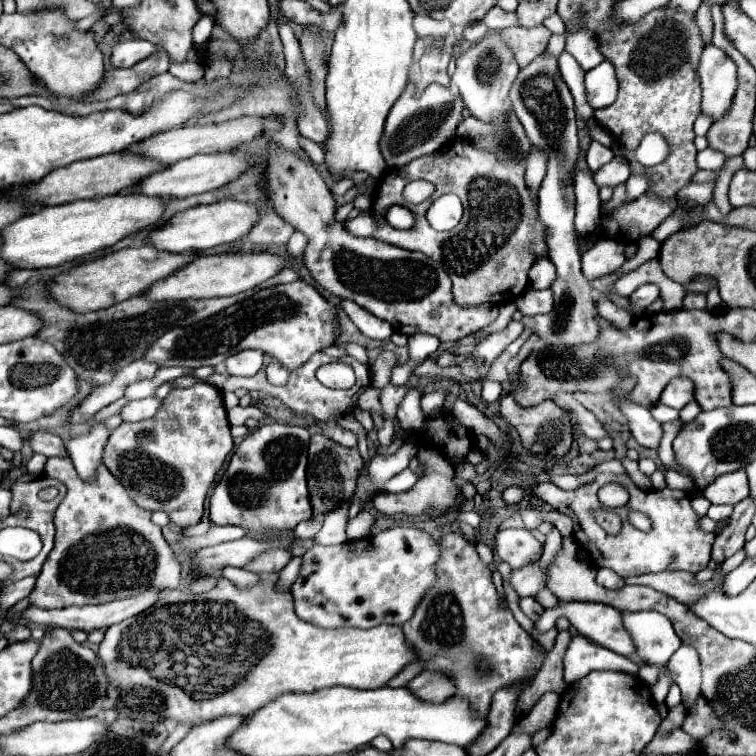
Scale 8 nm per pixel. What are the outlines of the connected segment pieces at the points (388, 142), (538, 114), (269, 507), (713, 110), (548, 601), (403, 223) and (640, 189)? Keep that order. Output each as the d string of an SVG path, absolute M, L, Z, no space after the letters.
M409 84L387 116L387 124L381 140L381 152L387 166L399 168L415 158L437 152L447 140L453 138L457 120L461 120L461 110L463 110L463 102L455 94L455 90L439 84L429 84L425 92L417 98L415 88Z
M549 52L537 56L529 66L521 68L511 92L513 110L527 130L529 140L541 152L547 154L547 174L539 188L539 220L545 224L545 244L549 260L557 268L557 278L551 284L555 294L555 306L549 314L523 316L521 322L529 326L545 346L577 348L583 344L593 344L599 338L595 294L589 280L581 272L581 252L575 230L575 192L573 192L573 172L579 160L579 138L577 138L577 118L573 110L573 96L561 78L557 58Z
M271 422L255 428L249 436L235 448L227 470L221 480L213 488L209 498L209 518L213 522L229 522L235 526L247 528L249 534L255 536L277 536L277 532L293 530L301 520L309 520L313 516L313 508L309 502L307 490L307 448L309 448L311 432L301 426Z
M707 44L703 48L697 72L703 88L701 110L713 116L713 120L719 120L719 116L729 108L733 92L737 90L737 66L719 48Z
M543 588L543 590L539 590L537 592L537 596L535 596L535 600L543 606L543 608L553 608L553 606L557 606L557 598L547 590L547 588Z
M389 206L389 208L385 210L385 220L387 220L393 228L399 228L399 230L413 228L413 224L415 224L413 214L411 214L405 206Z
M631 176L625 184L627 186L627 200L625 202L637 200L647 190L647 184L649 184L649 180L645 180L645 176Z

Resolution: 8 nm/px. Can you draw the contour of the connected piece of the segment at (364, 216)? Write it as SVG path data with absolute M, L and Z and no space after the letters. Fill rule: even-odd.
M361 212L361 216L357 216L355 220L347 220L345 226L357 237L372 237L377 230L377 222L371 216L371 212Z

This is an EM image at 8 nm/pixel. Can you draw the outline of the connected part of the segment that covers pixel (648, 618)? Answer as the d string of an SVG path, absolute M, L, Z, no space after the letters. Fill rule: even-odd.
M621 612L621 616L623 628L633 638L635 652L645 664L667 664L673 652L681 646L673 624L659 612Z

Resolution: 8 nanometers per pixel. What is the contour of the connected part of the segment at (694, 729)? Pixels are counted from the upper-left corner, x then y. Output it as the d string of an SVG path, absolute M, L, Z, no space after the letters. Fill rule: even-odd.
M699 696L695 708L691 712L687 712L689 716L685 716L683 720L683 730L693 738L693 740L701 740L703 736L711 734L713 730L721 728L721 720L719 716L715 716L711 704Z

